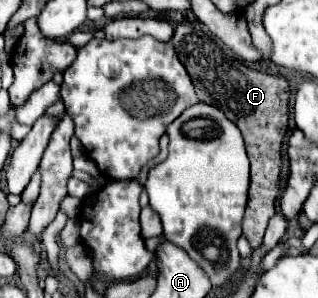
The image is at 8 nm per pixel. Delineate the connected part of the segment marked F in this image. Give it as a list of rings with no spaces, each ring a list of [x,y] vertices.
[[[179,23],[171,43],[177,49],[179,61],[185,65],[199,101],[221,109],[243,133],[247,155],[251,159],[251,187],[249,203],[243,219],[243,235],[251,249],[257,249],[263,241],[267,221],[275,213],[275,199],[281,185],[281,149],[289,127],[289,99],[291,87],[287,79],[267,75],[257,69],[249,69],[243,61],[225,55],[225,51],[209,35],[197,33],[191,25]]]

